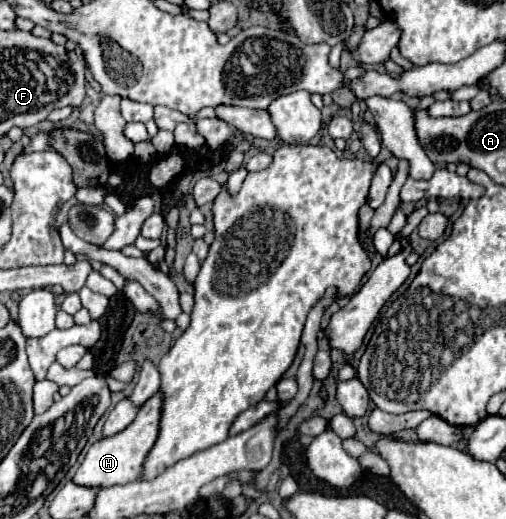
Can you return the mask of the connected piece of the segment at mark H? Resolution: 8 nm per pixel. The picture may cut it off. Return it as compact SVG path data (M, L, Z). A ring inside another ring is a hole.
M161 393L153 395L153 399L149 399L139 409L135 421L129 427L125 427L121 433L109 439L101 439L91 445L81 467L73 475L73 483L81 487L113 487L113 485L137 481L141 475L141 463L145 461L145 455L151 451L157 439L159 417L161 417Z

